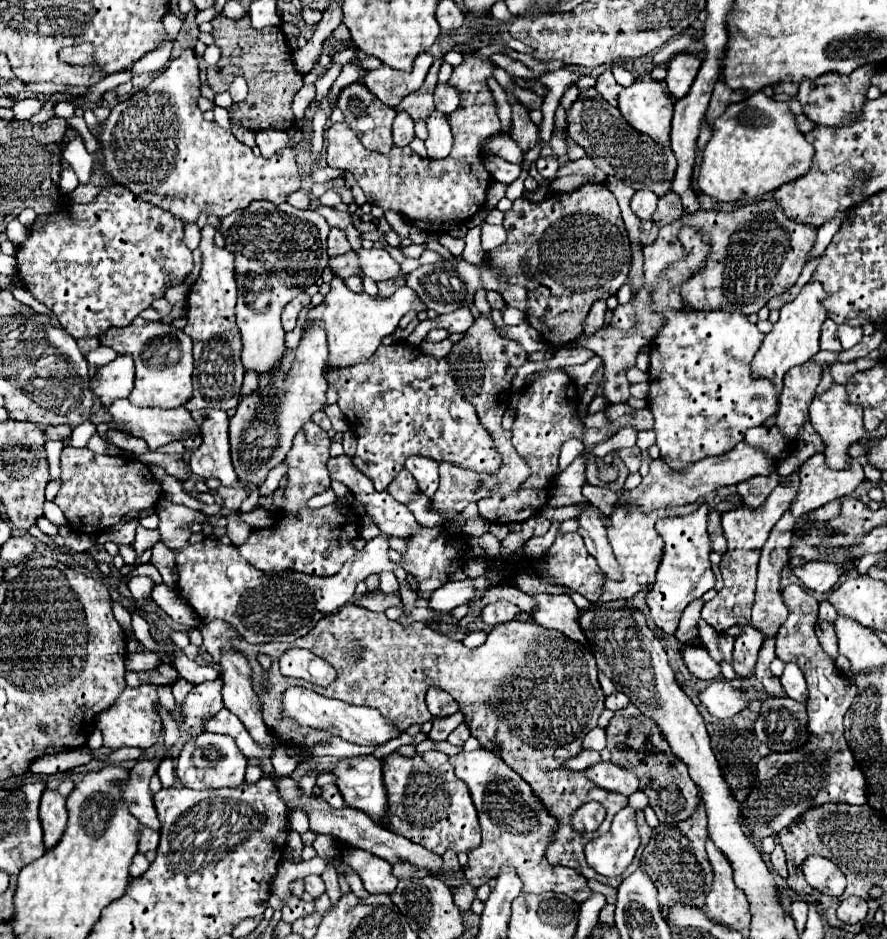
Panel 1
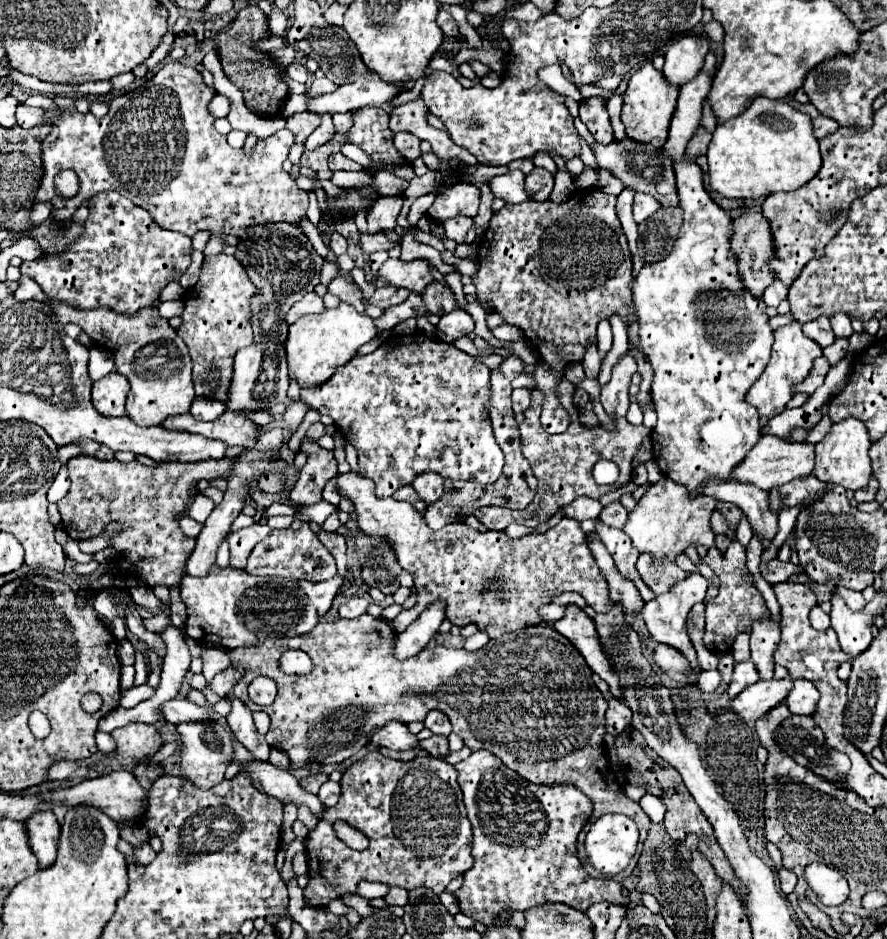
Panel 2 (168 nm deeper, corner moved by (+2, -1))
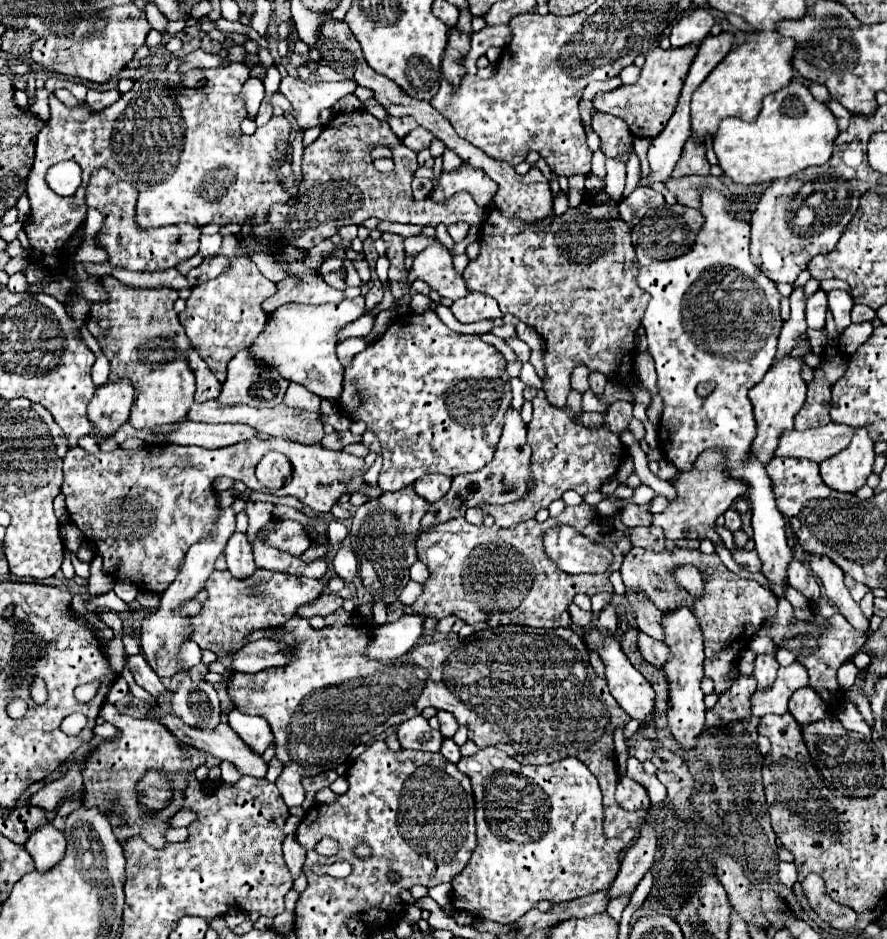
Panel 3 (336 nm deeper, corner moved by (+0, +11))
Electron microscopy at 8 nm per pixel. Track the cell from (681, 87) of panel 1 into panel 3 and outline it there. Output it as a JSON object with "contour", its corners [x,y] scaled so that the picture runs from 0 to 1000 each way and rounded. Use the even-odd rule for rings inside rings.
{"contour":[[[785,9],[776,15],[771,15],[755,34],[758,51],[771,51],[776,47],[789,47],[800,36],[800,30],[805,28],[805,19],[800,11]]]}

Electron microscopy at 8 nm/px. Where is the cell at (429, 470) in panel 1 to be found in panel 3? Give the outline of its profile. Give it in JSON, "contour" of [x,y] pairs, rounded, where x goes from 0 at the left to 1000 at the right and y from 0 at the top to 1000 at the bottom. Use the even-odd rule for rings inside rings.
{"contour":[[[478,505],[478,507],[474,507],[474,509],[469,511],[467,522],[469,522],[476,530],[480,530],[483,535],[492,535],[492,532],[496,532],[496,530],[505,524],[507,515],[510,515],[510,511],[507,511],[505,507]]]}

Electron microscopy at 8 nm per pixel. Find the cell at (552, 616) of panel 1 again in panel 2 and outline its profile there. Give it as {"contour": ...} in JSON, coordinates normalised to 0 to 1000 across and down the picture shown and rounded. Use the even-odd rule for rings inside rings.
{"contour":[[[638,645],[638,656],[634,660],[625,662],[625,669],[654,692],[654,696],[658,699],[658,703],[663,705],[667,716],[672,716],[685,728],[688,739],[697,745],[703,745],[699,722],[694,720],[690,705],[683,701],[683,696],[679,692],[679,686],[676,686],[667,658],[663,658],[649,645]]]}

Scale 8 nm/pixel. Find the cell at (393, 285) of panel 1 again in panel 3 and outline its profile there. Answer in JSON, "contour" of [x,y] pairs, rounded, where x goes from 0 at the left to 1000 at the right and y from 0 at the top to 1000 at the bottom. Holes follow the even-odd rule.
{"contour":[[[433,302],[417,307],[417,311],[413,313],[413,334],[417,334],[417,330],[431,319],[431,315],[433,315]]]}

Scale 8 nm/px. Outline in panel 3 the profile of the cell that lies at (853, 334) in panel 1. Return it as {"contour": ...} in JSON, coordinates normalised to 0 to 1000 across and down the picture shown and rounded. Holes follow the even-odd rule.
{"contour":[[[938,309],[938,311],[933,311],[933,324],[936,324],[936,330],[940,334],[943,347],[949,354],[952,349],[958,347],[958,330],[963,326],[963,319],[961,319],[961,315],[956,311]]]}

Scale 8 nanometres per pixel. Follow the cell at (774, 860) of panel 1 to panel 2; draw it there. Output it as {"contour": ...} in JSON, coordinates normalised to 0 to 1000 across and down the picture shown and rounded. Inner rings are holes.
{"contour":[[[886,924],[877,927],[877,937],[879,937],[879,946],[882,946],[882,950],[884,950],[886,954],[888,954],[891,950],[895,950],[897,933],[895,933],[895,929],[893,929],[893,927],[886,927]]]}

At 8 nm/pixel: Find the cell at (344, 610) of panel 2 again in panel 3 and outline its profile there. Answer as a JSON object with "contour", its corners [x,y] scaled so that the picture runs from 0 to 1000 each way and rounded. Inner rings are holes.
{"contour":[[[363,633],[359,639],[354,639],[352,643],[345,643],[336,650],[336,656],[345,656],[345,658],[352,658],[354,654],[359,656],[365,656],[365,654],[372,654],[372,652],[379,652],[381,647],[386,647],[388,643],[388,637],[381,635],[381,633]]]}

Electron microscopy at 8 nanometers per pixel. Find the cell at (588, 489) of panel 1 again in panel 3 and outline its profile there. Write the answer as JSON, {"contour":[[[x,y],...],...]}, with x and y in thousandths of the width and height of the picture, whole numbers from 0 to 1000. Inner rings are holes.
{"contour":[[[708,535],[706,539],[699,541],[699,554],[701,554],[708,562],[715,562],[715,560],[733,560],[735,547],[728,545],[728,543],[724,543],[719,537]]]}

